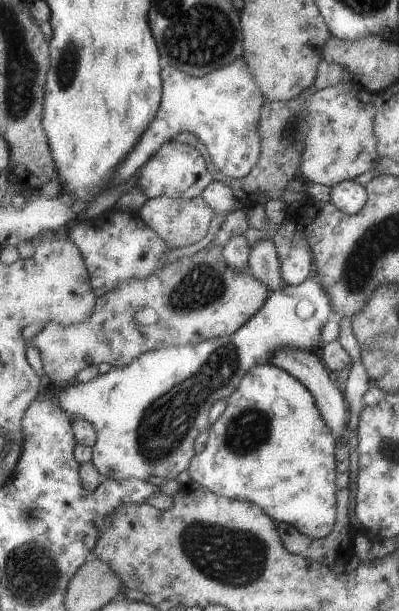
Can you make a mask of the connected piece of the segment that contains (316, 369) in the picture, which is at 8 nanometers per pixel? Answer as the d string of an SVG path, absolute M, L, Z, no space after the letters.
M284 348L280 352L274 354L272 358L272 364L278 365L280 368L287 370L290 374L295 375L300 379L300 382L304 383L304 386L308 387L308 390L315 394L316 402L324 414L324 420L328 422L332 434L337 440L337 444L346 442L348 432L348 403L344 392L334 384L332 378L330 378L330 371L323 362L319 352L310 350L294 350L294 348Z

